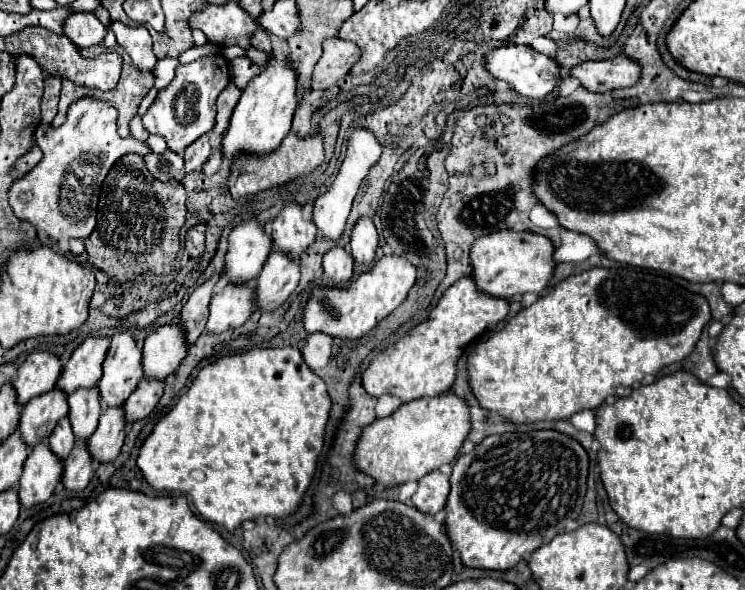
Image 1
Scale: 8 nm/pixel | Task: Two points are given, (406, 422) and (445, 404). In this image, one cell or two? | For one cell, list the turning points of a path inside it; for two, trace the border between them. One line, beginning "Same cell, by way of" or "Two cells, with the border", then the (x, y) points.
Same cell, by way of (412, 425), (432, 415)

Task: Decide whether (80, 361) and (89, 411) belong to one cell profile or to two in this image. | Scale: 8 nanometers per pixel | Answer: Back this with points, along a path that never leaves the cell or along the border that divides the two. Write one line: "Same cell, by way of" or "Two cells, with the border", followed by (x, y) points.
Two cells, with the border (68, 395), (75, 393), (75, 390), (78, 390), (80, 388), (91, 389), (93, 386), (98, 385)

